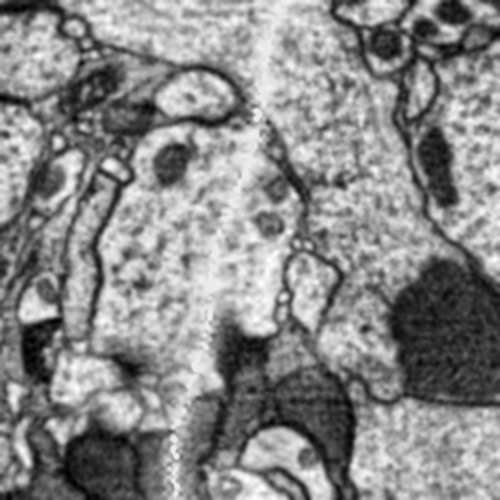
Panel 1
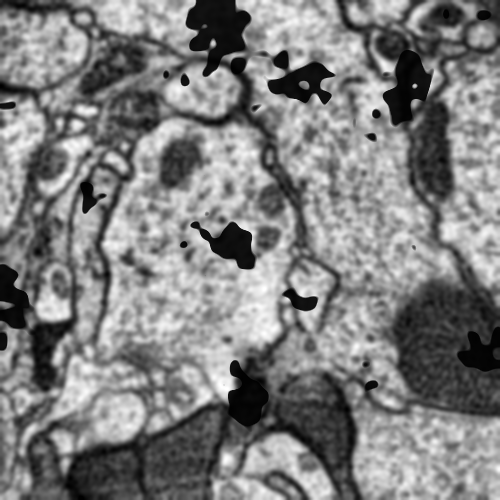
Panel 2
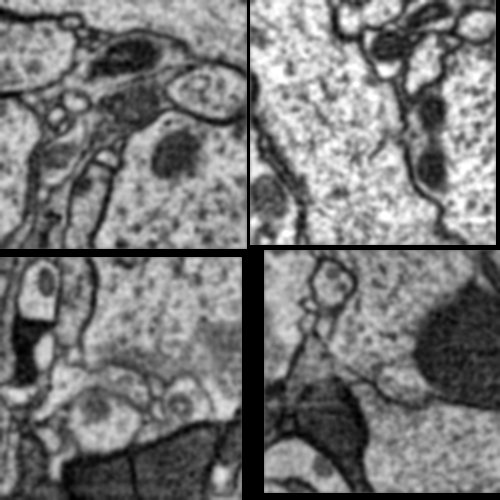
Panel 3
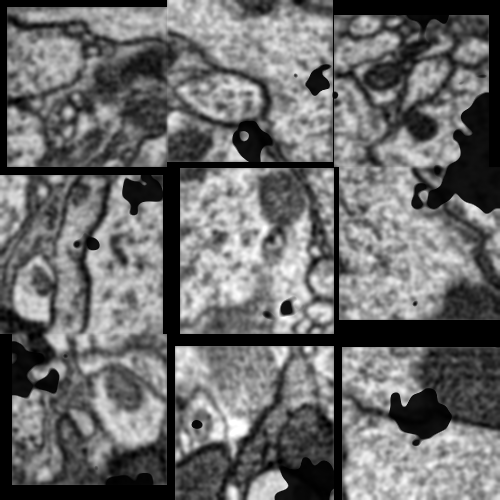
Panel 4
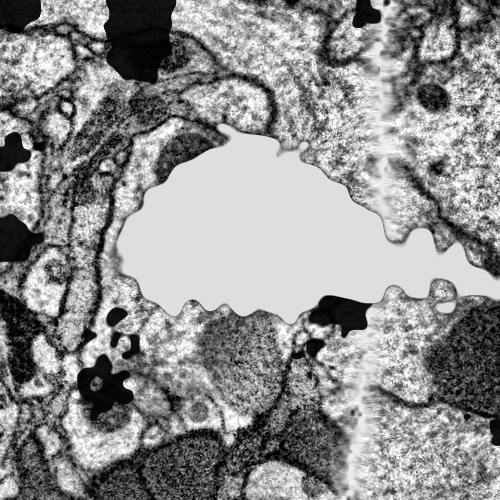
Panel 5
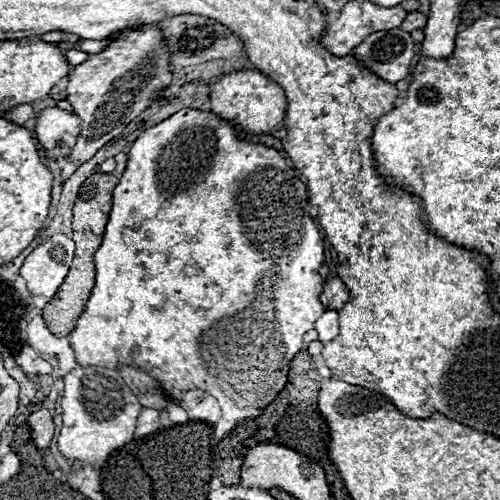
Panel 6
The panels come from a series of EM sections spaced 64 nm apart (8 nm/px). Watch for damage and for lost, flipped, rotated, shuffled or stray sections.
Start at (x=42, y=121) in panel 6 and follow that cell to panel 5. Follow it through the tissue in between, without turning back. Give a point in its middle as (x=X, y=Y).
(x=57, y=129)

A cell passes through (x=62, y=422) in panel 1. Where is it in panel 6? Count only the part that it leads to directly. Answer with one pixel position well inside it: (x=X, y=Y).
(x=43, y=428)

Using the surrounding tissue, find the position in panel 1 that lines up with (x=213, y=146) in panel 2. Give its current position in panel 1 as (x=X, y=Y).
(x=210, y=151)

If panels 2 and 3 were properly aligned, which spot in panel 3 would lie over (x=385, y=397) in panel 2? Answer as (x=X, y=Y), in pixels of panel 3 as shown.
(x=398, y=395)

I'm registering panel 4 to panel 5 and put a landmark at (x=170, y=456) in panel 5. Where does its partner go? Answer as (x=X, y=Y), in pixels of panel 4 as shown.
(x=184, y=475)

